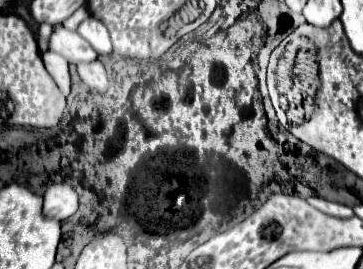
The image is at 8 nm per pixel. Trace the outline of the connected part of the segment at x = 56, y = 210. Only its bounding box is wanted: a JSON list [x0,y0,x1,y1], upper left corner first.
[43,183,77,221]

